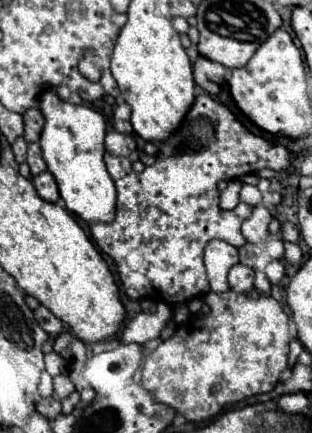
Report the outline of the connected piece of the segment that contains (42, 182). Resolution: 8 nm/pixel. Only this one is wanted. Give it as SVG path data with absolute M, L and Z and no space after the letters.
M45 170L43 174L37 174L37 176L33 178L33 184L35 184L39 196L45 198L47 202L57 202L57 200L61 198L61 196L59 196L57 182L55 182L55 176L53 176L49 170Z

